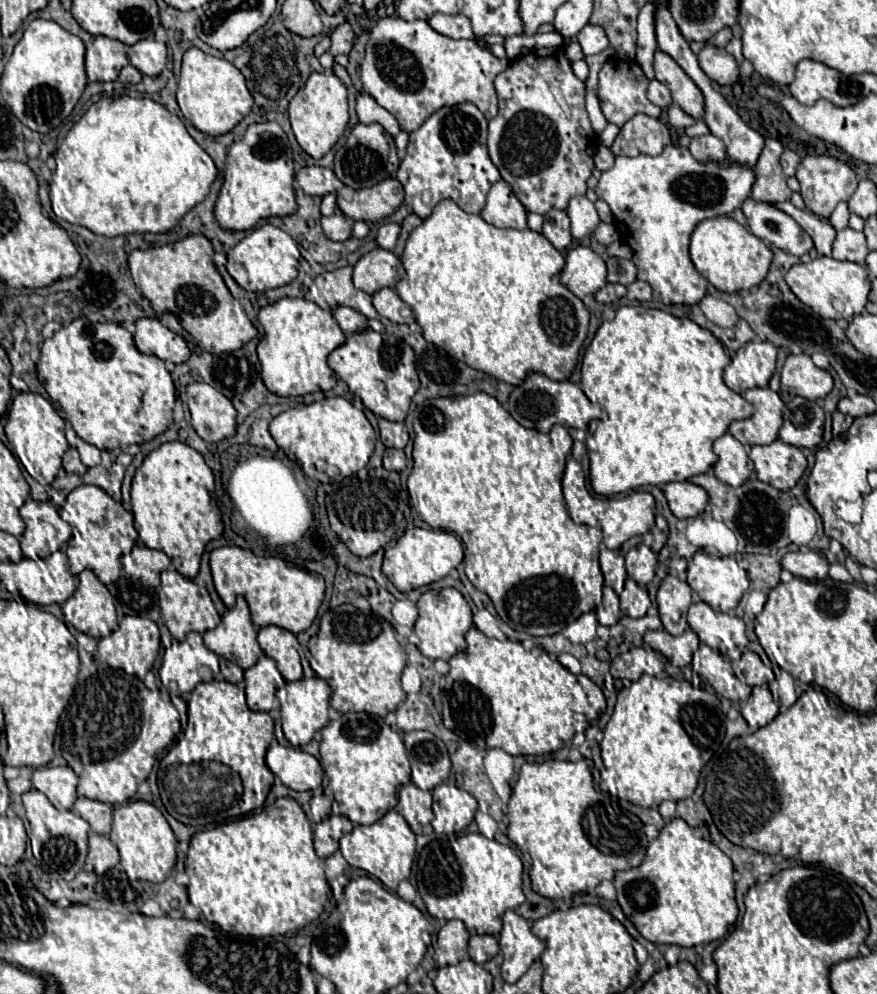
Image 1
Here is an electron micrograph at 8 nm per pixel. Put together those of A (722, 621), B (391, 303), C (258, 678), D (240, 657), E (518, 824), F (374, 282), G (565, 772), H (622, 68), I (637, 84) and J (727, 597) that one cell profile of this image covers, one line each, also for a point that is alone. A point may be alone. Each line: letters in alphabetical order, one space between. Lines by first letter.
A
B
C
D
E G
F
H I
J

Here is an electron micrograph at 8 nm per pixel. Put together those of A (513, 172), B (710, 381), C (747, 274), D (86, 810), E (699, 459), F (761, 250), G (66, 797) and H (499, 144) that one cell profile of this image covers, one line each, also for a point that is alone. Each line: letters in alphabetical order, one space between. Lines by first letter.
A H
B E
C F
D
G

